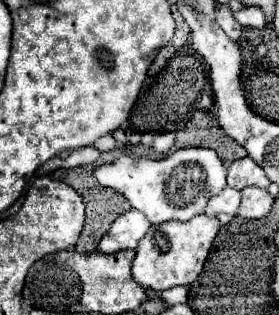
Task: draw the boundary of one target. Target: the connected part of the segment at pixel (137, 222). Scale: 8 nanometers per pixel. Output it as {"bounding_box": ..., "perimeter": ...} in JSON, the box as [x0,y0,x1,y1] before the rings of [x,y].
{"bounding_box":[98,209,150,253],"perimeter":[[[136,209],[122,213],[110,227],[110,231],[102,237],[98,251],[100,253],[116,253],[124,249],[136,249],[138,241],[146,235],[150,221]]]}

